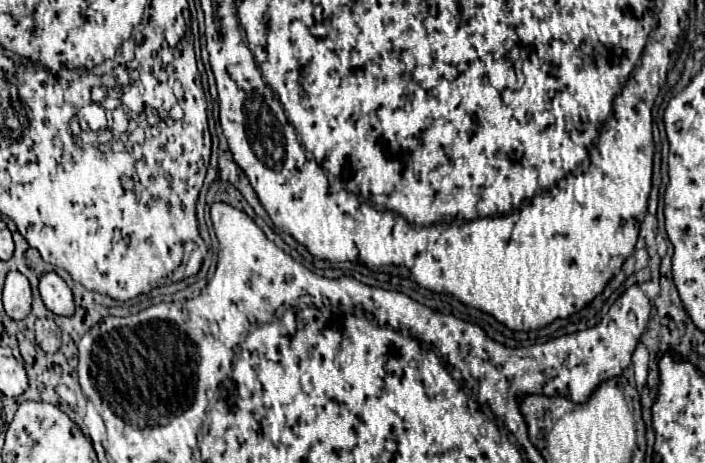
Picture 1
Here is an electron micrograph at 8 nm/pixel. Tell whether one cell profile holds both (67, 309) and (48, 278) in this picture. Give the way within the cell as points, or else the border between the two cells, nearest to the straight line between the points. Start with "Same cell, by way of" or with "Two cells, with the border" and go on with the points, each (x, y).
Same cell, by way of (60, 288)

